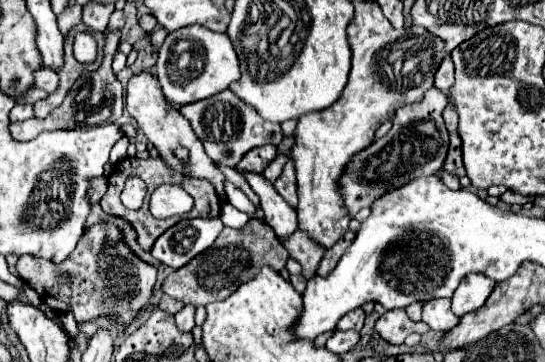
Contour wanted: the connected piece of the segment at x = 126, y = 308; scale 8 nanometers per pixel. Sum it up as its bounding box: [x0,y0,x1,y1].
[16,222,156,328]

